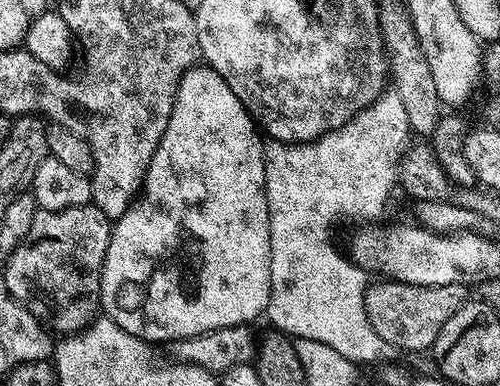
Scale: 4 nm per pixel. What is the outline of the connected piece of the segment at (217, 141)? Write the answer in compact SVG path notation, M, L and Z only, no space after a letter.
M196 63L194 67L185 71L175 92L173 111L169 115L169 127L165 127L165 135L161 135L161 143L157 143L157 151L153 151L153 159L149 163L149 171L145 175L139 196L132 201L125 215L118 217L111 230L111 242L107 248L103 274L99 280L99 303L102 312L111 317L113 323L117 323L117 327L129 331L129 335L139 337L144 343L152 343L151 341L170 343L221 327L251 325L258 317L262 318L266 314L271 294L271 244L269 207L265 191L264 144L255 118L248 113L241 99L233 95L229 83L225 83L225 79L217 75L217 71L213 71L206 63Z

